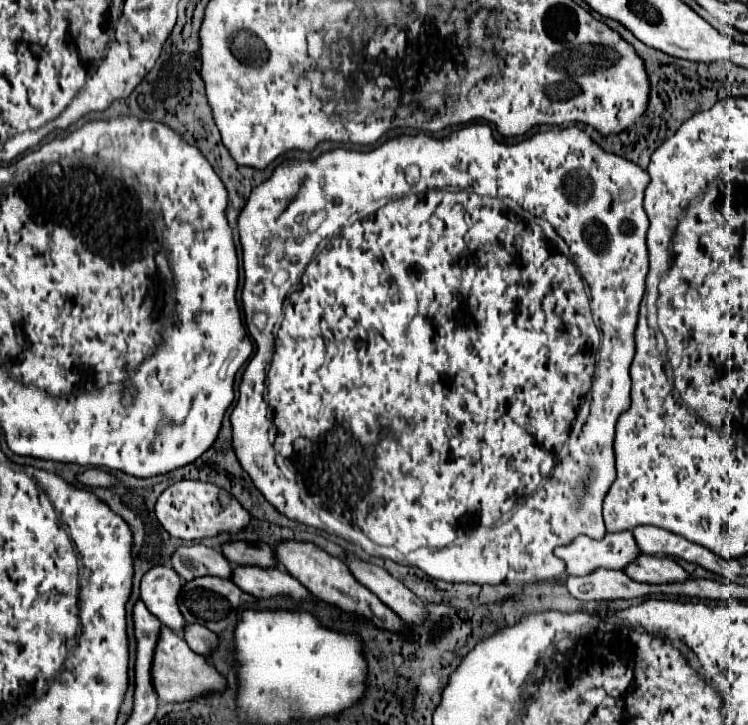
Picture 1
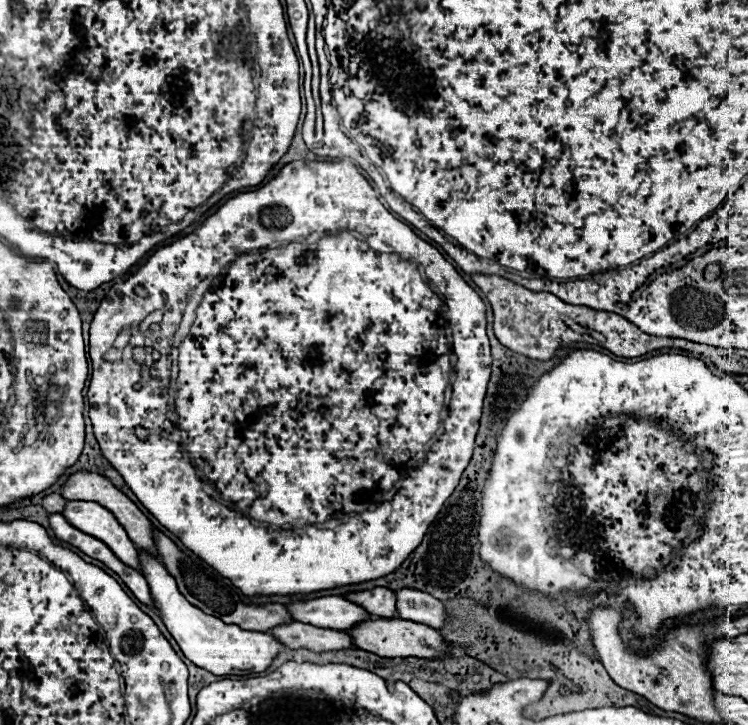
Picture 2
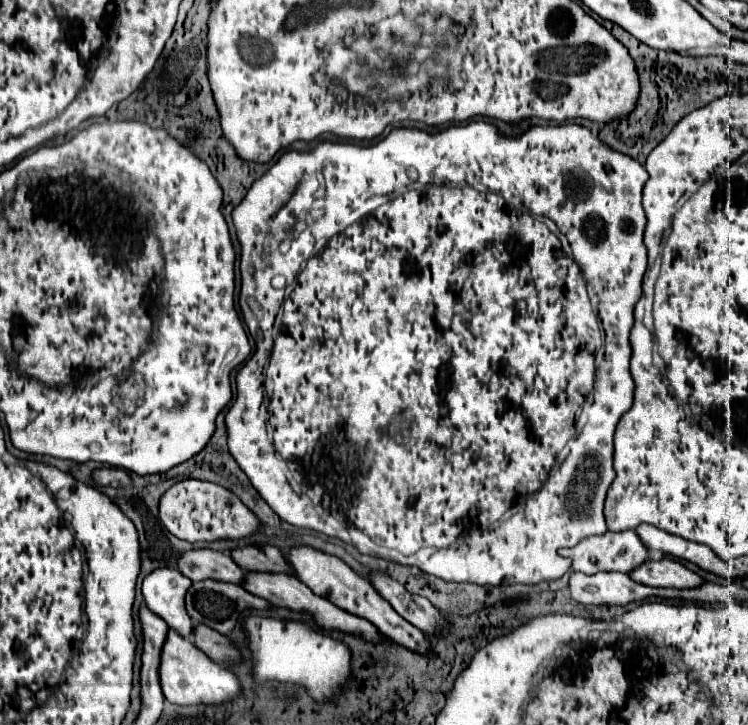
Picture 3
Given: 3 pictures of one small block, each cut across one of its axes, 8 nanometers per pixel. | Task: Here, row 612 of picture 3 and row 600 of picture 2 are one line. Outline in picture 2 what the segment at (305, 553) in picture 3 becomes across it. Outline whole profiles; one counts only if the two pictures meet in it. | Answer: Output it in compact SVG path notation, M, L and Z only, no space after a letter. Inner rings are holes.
M372 588L372 590L364 590L364 592L352 592L346 594L348 600L364 606L370 614L374 616L396 616L396 594L390 592L388 588Z

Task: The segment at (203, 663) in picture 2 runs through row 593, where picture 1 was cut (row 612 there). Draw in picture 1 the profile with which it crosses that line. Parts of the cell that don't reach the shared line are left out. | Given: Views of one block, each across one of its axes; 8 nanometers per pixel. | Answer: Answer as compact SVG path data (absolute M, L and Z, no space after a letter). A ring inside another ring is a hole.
M154 566L150 572L142 576L140 582L140 598L146 608L172 630L184 628L184 618L178 612L178 592L180 592L180 576L166 566Z

